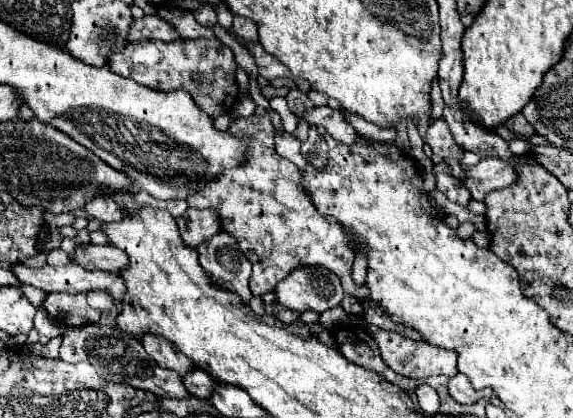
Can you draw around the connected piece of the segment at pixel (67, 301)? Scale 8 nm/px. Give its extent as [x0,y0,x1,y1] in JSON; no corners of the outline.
[41,293,101,327]

